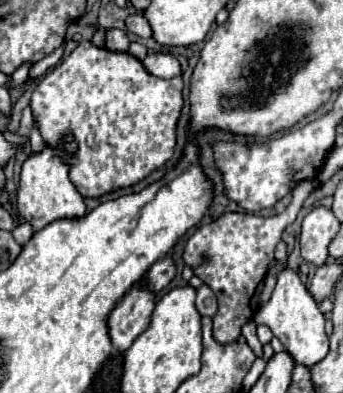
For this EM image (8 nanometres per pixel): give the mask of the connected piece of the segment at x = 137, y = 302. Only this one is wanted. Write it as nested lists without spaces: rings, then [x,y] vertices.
[[[133,287],[107,315],[107,329],[115,353],[123,353],[149,327],[155,295],[145,287]]]

